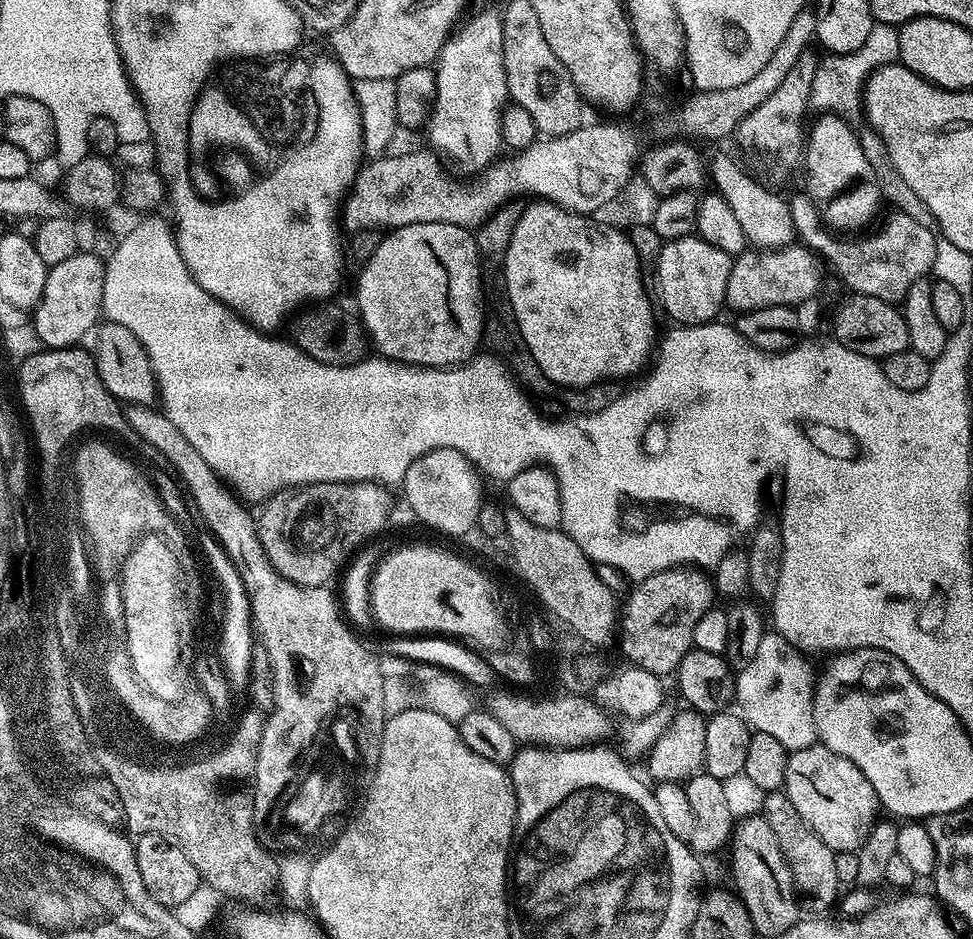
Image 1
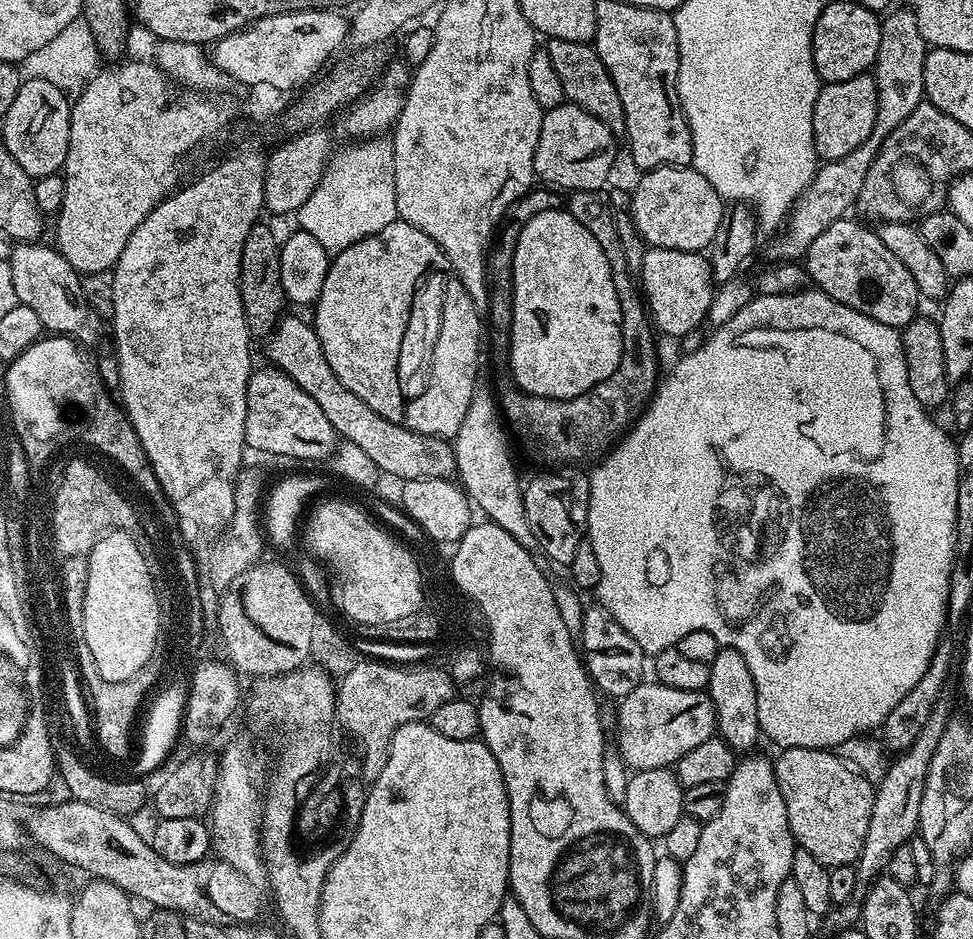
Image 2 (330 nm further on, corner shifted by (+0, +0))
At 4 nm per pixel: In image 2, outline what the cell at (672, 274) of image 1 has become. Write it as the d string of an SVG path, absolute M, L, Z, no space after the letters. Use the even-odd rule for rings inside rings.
M648 248L639 257L638 264L638 280L642 285L643 299L646 301L652 324L660 332L662 330L672 338L679 338L707 321L714 281L709 257L704 252Z

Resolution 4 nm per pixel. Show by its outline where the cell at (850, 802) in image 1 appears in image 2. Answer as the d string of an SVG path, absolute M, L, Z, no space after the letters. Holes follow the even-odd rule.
M823 747L815 748L785 748L779 753L780 757L775 757L774 763L776 766L776 777L778 778L778 786L782 790L782 798L786 802L786 818L790 822L790 830L792 837L796 839L797 845L805 848L810 854L814 854L814 858L818 858L818 862L822 862L829 870L838 866L846 866L847 864L855 864L862 854L862 846L866 842L866 830L870 830L870 810L874 806L874 784L857 772L851 764L840 759L835 751L825 750Z

